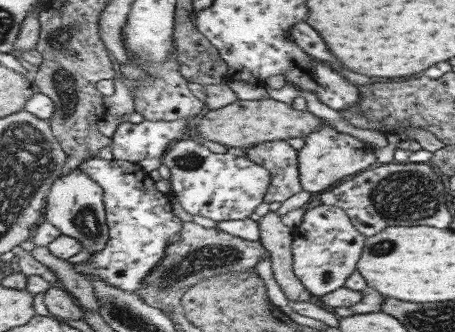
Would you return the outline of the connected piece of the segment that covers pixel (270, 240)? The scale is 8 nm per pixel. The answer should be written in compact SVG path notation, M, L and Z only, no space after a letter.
M271 211L261 217L258 227L261 241L271 253L273 276L286 298L293 302L317 302L313 293L305 288L294 271L292 248L295 242L295 228L285 226L281 215L276 211Z

